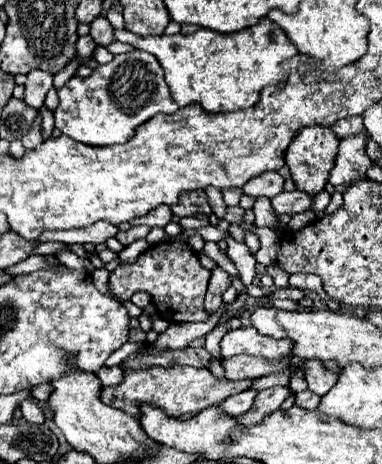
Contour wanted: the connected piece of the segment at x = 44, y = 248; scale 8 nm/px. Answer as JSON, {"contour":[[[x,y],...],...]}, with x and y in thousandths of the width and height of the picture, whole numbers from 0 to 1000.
{"contour":[[[123,522],[110,524],[99,532],[94,532],[79,550],[141,550],[147,543],[157,539],[186,539],[183,530],[175,526],[162,526],[154,522]]]}

